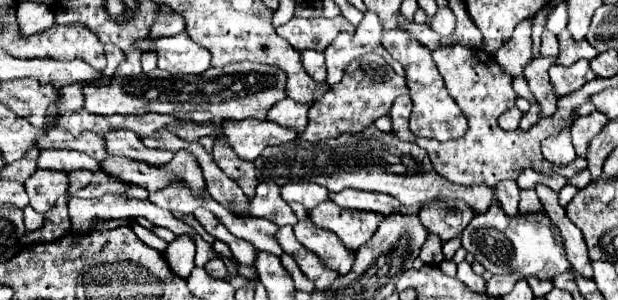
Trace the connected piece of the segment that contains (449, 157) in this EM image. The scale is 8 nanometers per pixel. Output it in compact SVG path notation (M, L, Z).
M455 44L449 48L435 50L433 60L441 76L445 78L447 90L451 92L455 102L461 106L469 122L469 128L463 138L447 142L433 139L416 140L418 145L426 150L435 170L441 176L463 186L487 184L495 188L499 180L517 180L517 176L525 168L531 168L541 174L551 174L557 170L557 166L547 162L541 154L541 140L545 138L545 134L541 134L537 126L527 132L523 130L507 132L497 124L497 118L515 106L517 94L513 90L513 76L507 74L497 64L493 54L487 54L483 50L469 50Z

